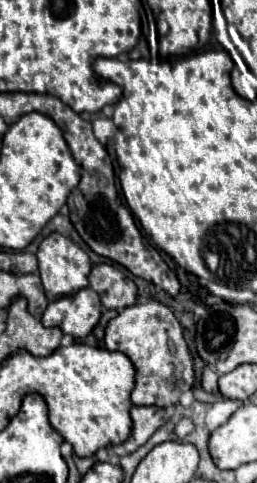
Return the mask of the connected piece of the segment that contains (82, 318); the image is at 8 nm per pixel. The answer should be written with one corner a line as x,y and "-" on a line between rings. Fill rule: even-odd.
82,288
72,296
50,302
42,316
42,324
56,326
74,338
86,338
98,324
100,314
100,296
92,288

